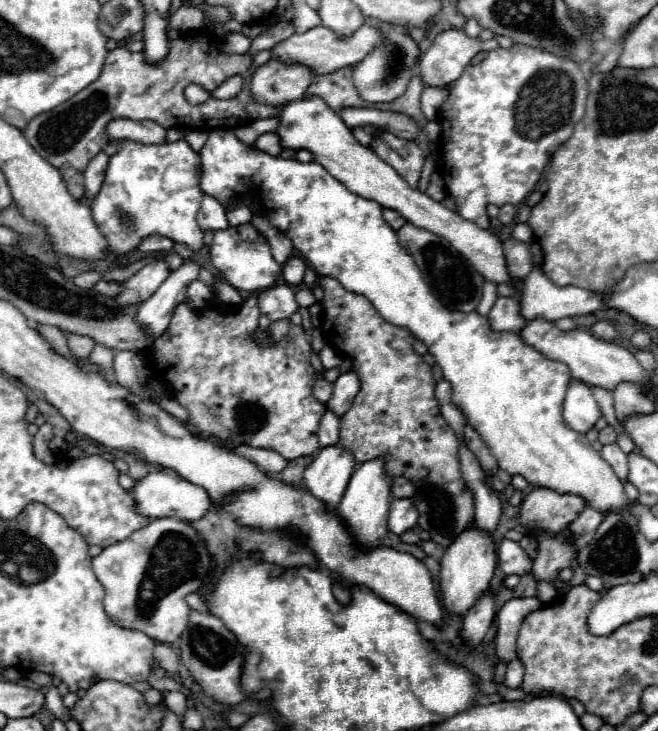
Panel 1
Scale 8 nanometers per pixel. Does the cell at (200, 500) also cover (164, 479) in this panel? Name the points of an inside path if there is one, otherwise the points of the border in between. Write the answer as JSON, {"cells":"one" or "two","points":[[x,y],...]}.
{"cells":"one","points":[[181,496]]}

